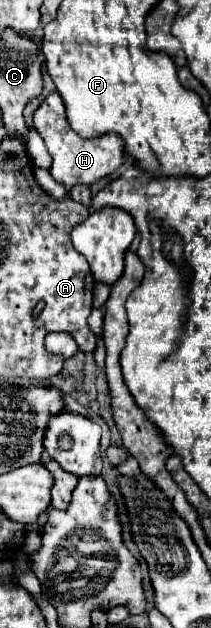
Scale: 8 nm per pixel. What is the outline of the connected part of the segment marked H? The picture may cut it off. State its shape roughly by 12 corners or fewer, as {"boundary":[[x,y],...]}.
{"boundary":[[51,93],[33,127],[67,191],[115,173],[125,157],[115,133],[83,139]]}

